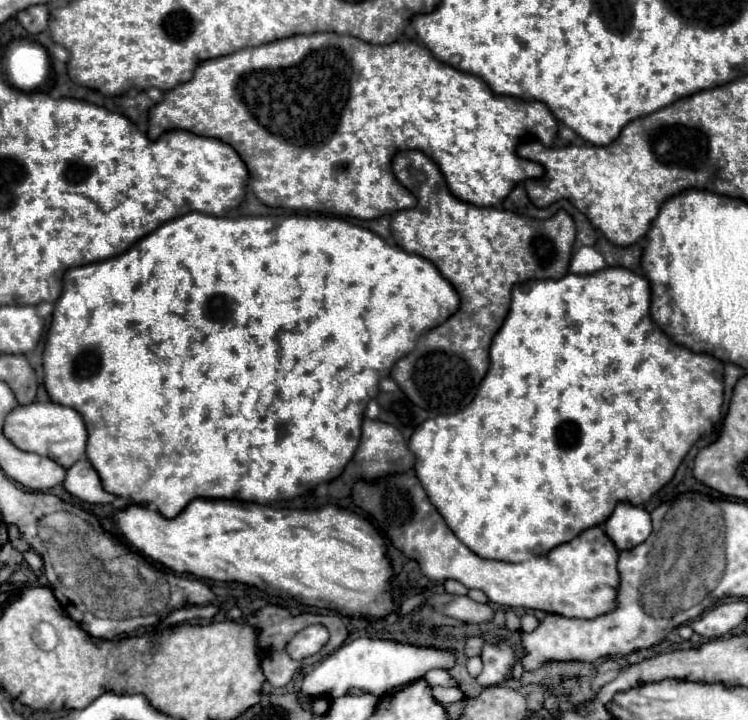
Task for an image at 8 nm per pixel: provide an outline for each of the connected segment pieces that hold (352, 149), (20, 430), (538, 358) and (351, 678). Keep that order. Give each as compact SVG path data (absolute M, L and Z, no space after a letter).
M312 33L312 35L292 35L286 39L276 39L272 43L264 43L258 47L246 47L240 49L232 55L226 57L216 57L216 59L206 59L200 61L198 67L194 69L194 77L186 83L176 85L174 89L164 93L164 99L156 103L150 113L148 113L148 137L154 141L158 139L164 131L170 129L186 129L196 135L204 137L214 137L220 139L236 149L236 153L242 157L242 161L248 167L248 187L254 191L254 195L270 205L270 207L282 207L290 211L300 211L300 213L322 213L322 215L340 215L340 217L350 217L350 219L376 219L388 211L402 211L414 207L414 195L404 186L398 183L398 179L392 173L392 157L402 151L402 149L420 149L424 151L442 171L450 191L472 205L478 207L494 207L506 199L506 195L512 191L514 185L530 179L530 177L542 177L542 165L522 159L516 155L516 147L528 139L542 139L544 145L550 145L558 123L554 123L552 111L542 103L542 101L522 101L518 97L508 97L508 95L498 95L494 93L480 77L458 71L450 65L444 65L438 61L424 45L416 41L394 41L390 45L372 45L366 41L360 41L356 37L348 35L338 35L338 33Z
M52 401L30 403L26 407L20 405L18 409L14 409L14 413L10 413L10 417L6 417L4 433L6 437L10 437L10 441L14 441L14 445L18 445L18 449L48 457L58 465L62 465L64 469L72 467L84 455L88 441L88 433L82 417L74 409Z
M606 267L592 275L568 273L562 279L530 279L512 287L510 313L492 339L490 367L472 403L456 413L426 419L414 429L408 441L408 449L414 453L418 463L416 475L422 481L432 505L442 513L456 537L476 555L496 561L522 563L524 555L548 553L552 547L582 533L582 529L604 523L618 501L630 501L632 505L646 503L674 477L688 449L720 423L720 409L724 403L724 363L708 353L694 353L686 347L676 347L676 343L670 341L670 337L652 321L648 309L650 283L646 277L624 267Z
M358 637L348 643L344 643L336 653L326 657L322 663L318 663L302 681L300 691L306 697L342 697L354 689L384 695L390 687L410 683L412 679L424 675L430 669L452 669L458 661L458 655L454 651L438 649L438 647L420 647L410 643L396 643L388 639L370 639L370 637Z

